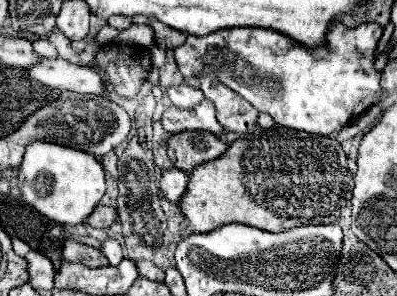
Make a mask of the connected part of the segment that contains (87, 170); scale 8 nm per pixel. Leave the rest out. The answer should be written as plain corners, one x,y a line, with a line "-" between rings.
36,141
26,147
18,187
30,207
62,225
84,223
106,191
104,169
94,155
46,141

